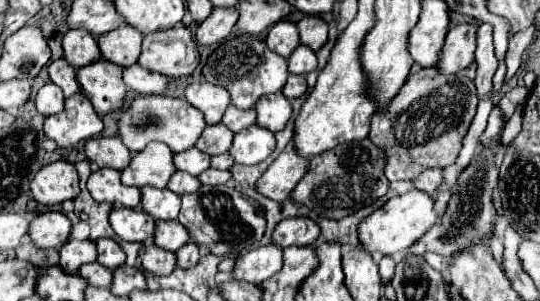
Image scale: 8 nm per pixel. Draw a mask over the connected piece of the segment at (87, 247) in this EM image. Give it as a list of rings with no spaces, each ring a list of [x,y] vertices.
[[[70,238],[62,248],[60,248],[60,268],[66,270],[66,274],[74,274],[78,272],[78,268],[82,264],[88,262],[96,262],[98,252],[96,252],[96,244],[92,240],[74,240]]]

